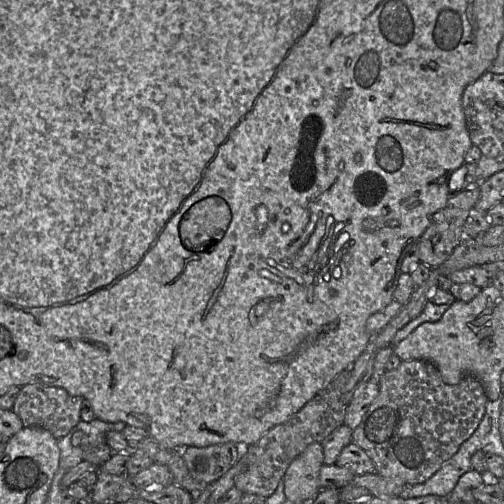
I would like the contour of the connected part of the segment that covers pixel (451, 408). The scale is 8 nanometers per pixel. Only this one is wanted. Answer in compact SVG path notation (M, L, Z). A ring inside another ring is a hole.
M422 360L402 361L398 368L386 371L379 379L379 394L369 406L361 423L352 431L352 443L358 445L370 457L375 473L390 479L401 479L407 486L423 483L428 480L439 468L448 461L477 429L486 410L488 398L481 382L473 375L465 375L456 385L447 385L443 382L438 369L430 362Z

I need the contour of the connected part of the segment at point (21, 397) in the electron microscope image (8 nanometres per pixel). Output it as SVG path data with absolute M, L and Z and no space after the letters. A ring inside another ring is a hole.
M33 383L21 387L12 411L21 419L24 427L46 429L59 440L81 421L80 412L83 405L85 405L83 397L72 396L61 387Z

